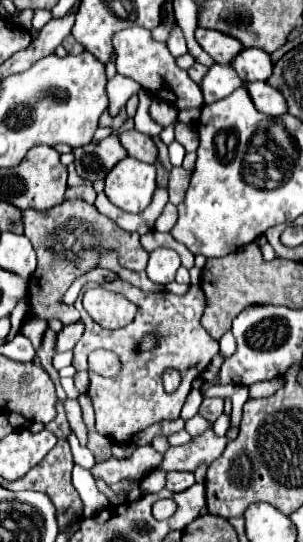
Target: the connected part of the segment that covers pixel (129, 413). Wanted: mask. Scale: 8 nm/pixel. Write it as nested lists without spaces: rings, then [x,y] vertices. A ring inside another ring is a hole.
[[[122,279],[102,283],[100,287],[106,287],[108,291],[116,291],[126,299],[130,299],[138,307],[138,315],[130,325],[122,329],[114,329],[114,331],[102,329],[98,323],[90,321],[90,315],[86,315],[82,305],[83,294],[81,294],[74,303],[74,307],[80,311],[86,323],[86,331],[82,339],[76,343],[76,347],[72,349],[74,353],[72,365],[78,371],[88,369],[86,359],[94,349],[110,349],[120,357],[122,369],[116,377],[102,377],[90,371],[88,395],[94,403],[98,433],[112,437],[118,443],[124,443],[132,439],[136,433],[144,431],[144,427],[148,425],[180,417],[182,405],[186,401],[186,395],[190,393],[192,381],[206,371],[212,357],[218,353],[218,341],[212,341],[212,337],[208,337],[208,331],[200,325],[200,317],[204,313],[204,293],[198,285],[190,285],[190,289],[184,295],[172,295],[170,291],[146,293]],[[146,333],[156,335],[156,347],[152,351],[138,349],[140,339]],[[166,369],[180,371],[182,383],[174,393],[166,393],[162,387],[162,373]]]

